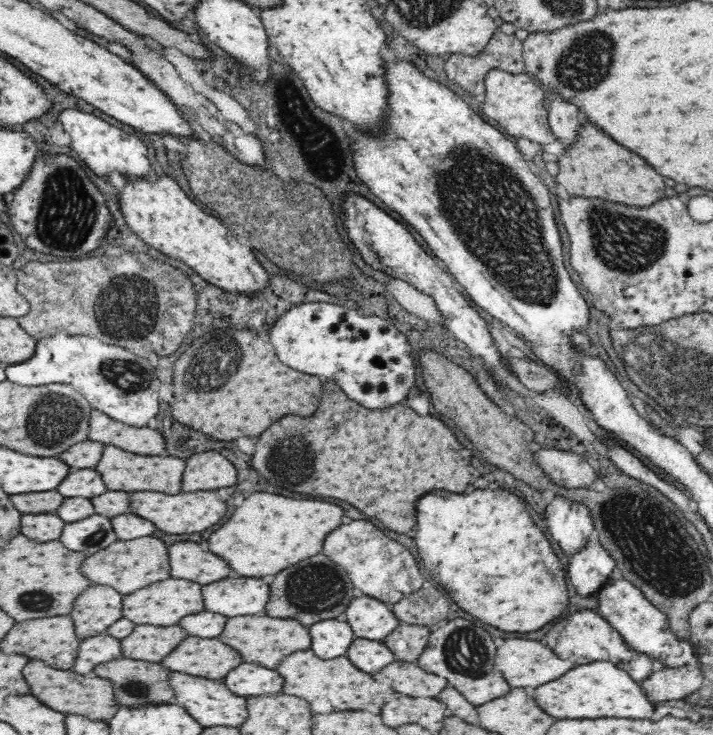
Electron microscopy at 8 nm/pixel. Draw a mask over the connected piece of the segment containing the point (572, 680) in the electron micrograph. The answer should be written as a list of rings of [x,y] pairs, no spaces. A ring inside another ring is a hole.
[[[606,661],[575,665],[564,676],[530,690],[530,694],[533,695],[542,710],[548,712],[550,716],[556,716],[556,718],[600,718],[600,716],[652,718],[652,710],[654,710],[654,704],[648,701],[640,682],[632,679],[623,668],[618,668],[615,664]]]

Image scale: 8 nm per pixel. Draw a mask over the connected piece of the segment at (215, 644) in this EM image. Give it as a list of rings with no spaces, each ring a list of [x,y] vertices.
[[[186,638],[162,664],[176,672],[186,672],[202,678],[224,678],[232,668],[242,664],[240,654],[218,638]]]

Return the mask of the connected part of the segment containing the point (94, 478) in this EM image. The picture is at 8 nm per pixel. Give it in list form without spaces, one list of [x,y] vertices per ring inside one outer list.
[[[82,468],[72,472],[58,488],[58,492],[66,498],[74,498],[74,496],[82,496],[82,498],[94,498],[100,496],[104,492],[108,492],[108,488],[104,486],[100,474],[96,470],[90,468]]]

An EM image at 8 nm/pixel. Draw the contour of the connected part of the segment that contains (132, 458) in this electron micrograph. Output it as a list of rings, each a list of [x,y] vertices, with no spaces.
[[[114,446],[104,448],[104,456],[96,470],[102,474],[106,486],[110,490],[124,490],[124,492],[140,492],[140,490],[152,490],[152,492],[164,492],[174,496],[180,492],[182,472],[184,472],[184,460],[172,458],[172,456],[140,456],[132,452],[124,452]]]

